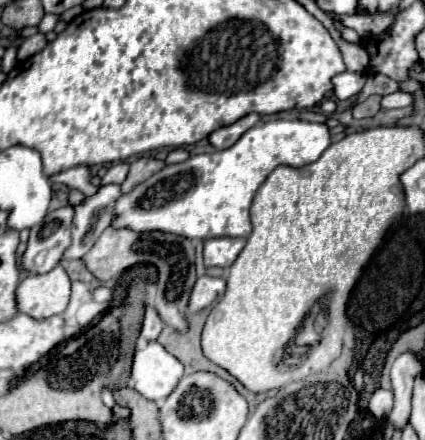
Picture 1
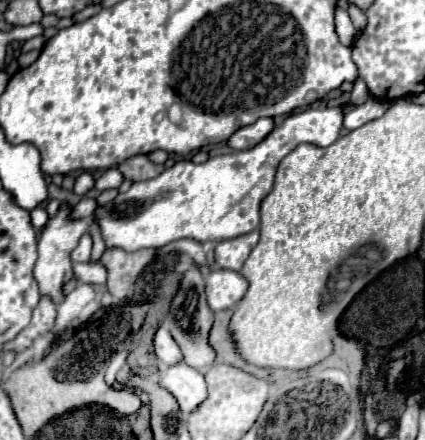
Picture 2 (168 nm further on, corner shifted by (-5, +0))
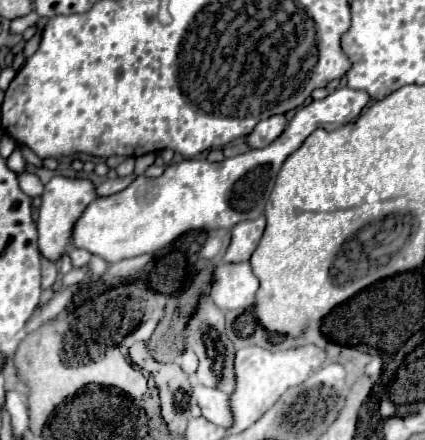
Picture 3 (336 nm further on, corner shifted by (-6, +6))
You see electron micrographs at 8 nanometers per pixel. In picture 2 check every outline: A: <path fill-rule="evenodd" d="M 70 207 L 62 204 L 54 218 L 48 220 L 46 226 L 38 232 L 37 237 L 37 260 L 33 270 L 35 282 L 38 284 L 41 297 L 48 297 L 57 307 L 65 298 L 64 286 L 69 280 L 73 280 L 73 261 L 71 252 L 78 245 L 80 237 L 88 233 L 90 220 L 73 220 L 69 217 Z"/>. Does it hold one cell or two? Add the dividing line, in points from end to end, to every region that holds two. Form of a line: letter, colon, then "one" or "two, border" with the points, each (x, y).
A: one

